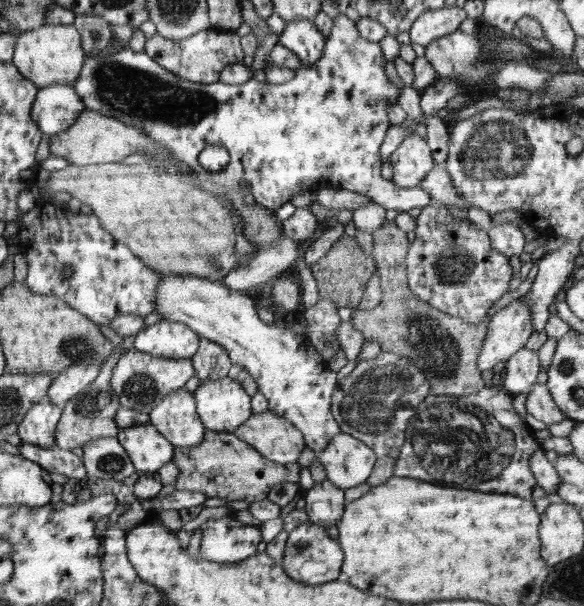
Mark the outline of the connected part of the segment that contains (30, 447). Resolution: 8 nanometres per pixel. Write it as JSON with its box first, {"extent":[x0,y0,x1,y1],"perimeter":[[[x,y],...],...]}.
{"extent":[18,441,87,481],"perimeter":[[[25,441],[18,445],[18,449],[21,456],[34,461],[49,473],[61,473],[80,481],[87,479],[82,458],[73,454],[71,450],[64,450],[56,445],[51,449],[45,449]]]}

